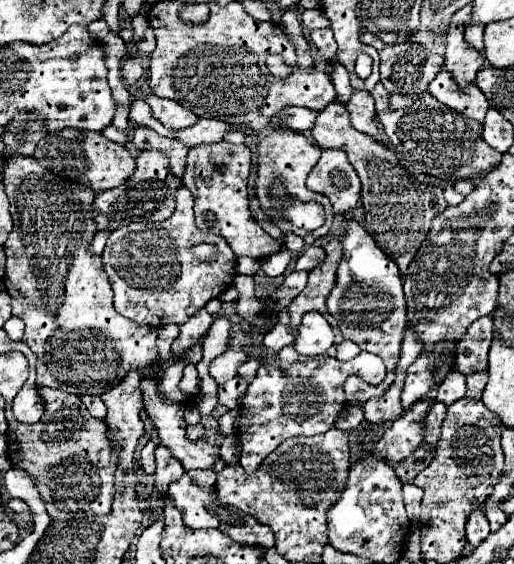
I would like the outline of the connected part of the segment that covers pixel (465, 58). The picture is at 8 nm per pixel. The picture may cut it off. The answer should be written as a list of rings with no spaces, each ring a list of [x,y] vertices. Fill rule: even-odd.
[[[456,22],[450,26],[446,56],[444,56],[444,64],[448,66],[450,74],[454,76],[454,80],[460,86],[474,82],[478,70],[484,64],[484,56],[476,48],[466,44],[464,28],[466,28],[466,24],[462,24],[462,22]]]

